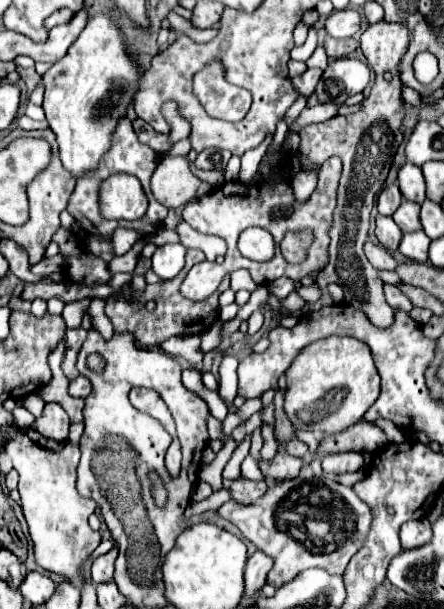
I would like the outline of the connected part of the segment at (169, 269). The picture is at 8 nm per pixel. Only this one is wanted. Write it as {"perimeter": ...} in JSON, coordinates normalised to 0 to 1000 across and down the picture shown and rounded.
{"perimeter":[[[369,401],[356,404],[342,417],[342,443],[356,456],[383,460],[414,440],[419,407],[410,401]]]}

